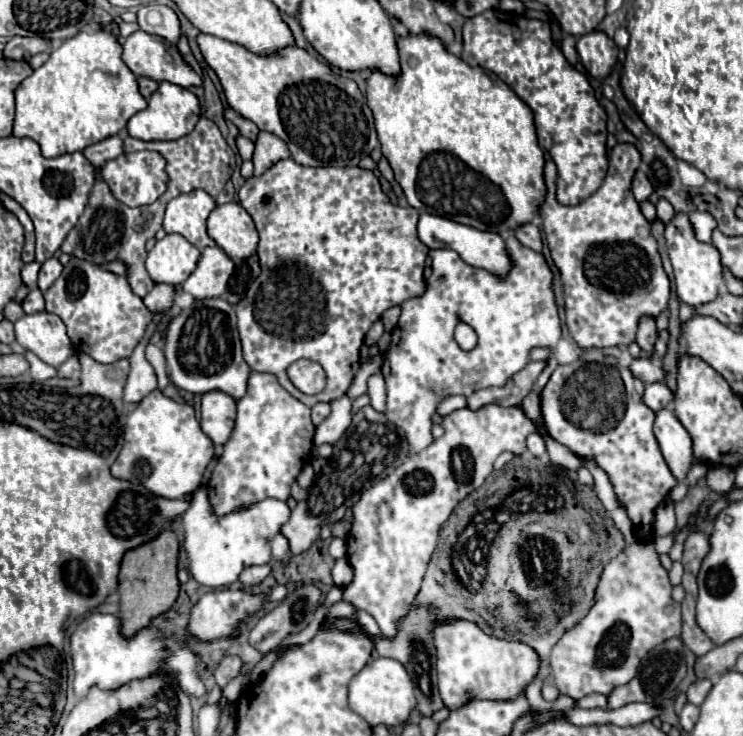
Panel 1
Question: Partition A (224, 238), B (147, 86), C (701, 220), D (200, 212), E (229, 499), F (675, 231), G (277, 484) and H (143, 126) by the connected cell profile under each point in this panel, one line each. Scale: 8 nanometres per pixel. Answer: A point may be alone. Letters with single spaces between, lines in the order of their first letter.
A
B
C
D
E G
F
H

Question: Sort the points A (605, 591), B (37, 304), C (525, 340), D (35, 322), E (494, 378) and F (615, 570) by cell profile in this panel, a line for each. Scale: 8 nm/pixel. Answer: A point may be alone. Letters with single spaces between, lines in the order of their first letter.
A F
B
C E
D

